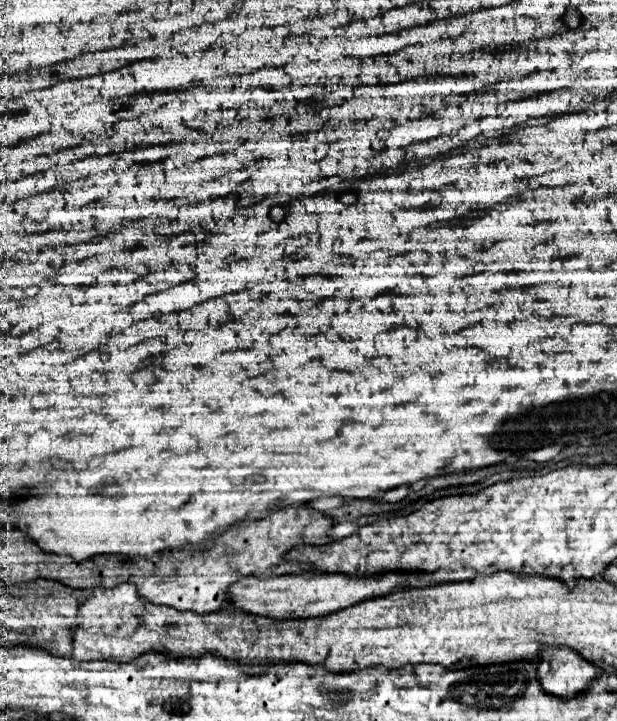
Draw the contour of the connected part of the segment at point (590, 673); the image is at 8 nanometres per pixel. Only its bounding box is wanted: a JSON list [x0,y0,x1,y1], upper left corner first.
[538,646,596,698]

